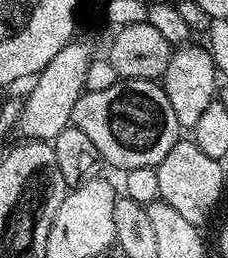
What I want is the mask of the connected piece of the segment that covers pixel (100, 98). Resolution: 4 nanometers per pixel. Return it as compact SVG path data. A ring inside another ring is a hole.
M121 78L106 90L84 91L77 98L77 106L73 106L71 124L97 146L104 165L112 164L118 170L156 167L181 139L177 114L173 114L173 106L169 106L162 83L154 80Z

